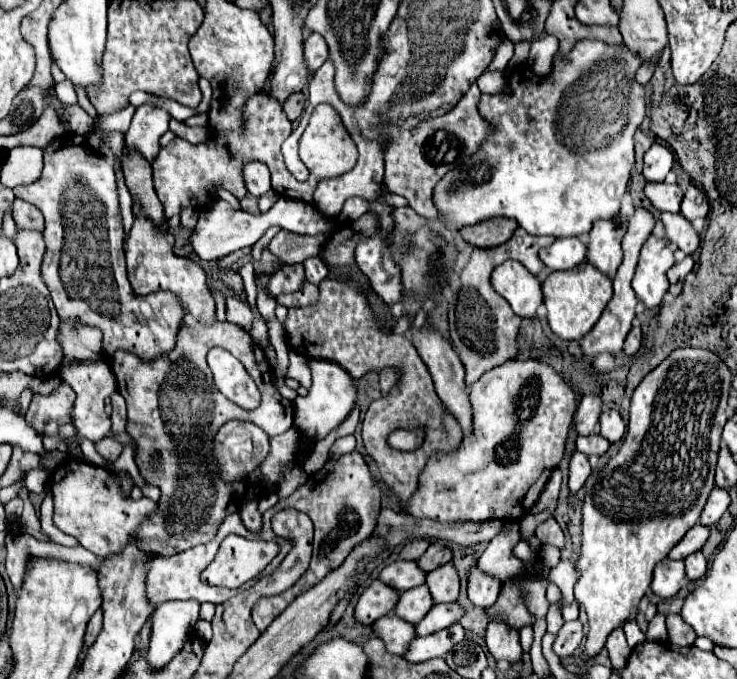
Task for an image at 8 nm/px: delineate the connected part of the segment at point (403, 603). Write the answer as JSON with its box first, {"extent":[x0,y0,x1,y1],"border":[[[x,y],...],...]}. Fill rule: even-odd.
{"extent":[392,585,432,625],"border":[[[420,585],[420,587],[414,587],[410,591],[400,593],[400,599],[398,599],[398,603],[396,603],[392,613],[396,617],[416,625],[428,613],[430,607],[432,607],[432,597],[428,593],[428,587]]]}

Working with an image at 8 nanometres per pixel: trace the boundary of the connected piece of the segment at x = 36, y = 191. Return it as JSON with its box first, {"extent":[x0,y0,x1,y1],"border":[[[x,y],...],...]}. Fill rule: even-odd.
{"extent":[14,131,186,361],"border":[[[94,131],[88,135],[68,133],[54,141],[54,145],[44,149],[44,171],[40,179],[30,185],[16,187],[14,195],[36,205],[46,219],[46,255],[42,263],[42,277],[52,293],[52,301],[60,319],[74,319],[100,329],[104,335],[102,353],[104,357],[108,357],[108,361],[118,349],[130,351],[144,361],[152,361],[174,349],[174,341],[178,339],[178,329],[182,327],[186,307],[182,305],[182,301],[178,301],[178,297],[174,297],[174,293],[162,291],[138,297],[130,287],[124,263],[124,227],[118,207],[116,177],[112,165],[112,151],[98,139]]]}

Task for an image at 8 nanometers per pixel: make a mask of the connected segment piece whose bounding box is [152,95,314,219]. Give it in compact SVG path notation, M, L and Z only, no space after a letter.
M268 95L250 97L244 107L246 117L246 131L244 133L216 133L204 143L188 143L180 137L172 139L162 151L158 153L152 171L154 171L154 189L164 205L164 213L170 219L172 215L180 215L184 207L192 207L198 213L210 209L210 205L218 199L218 189L226 189L238 199L244 199L248 189L242 181L242 165L246 161L262 161L268 165L272 173L272 189L282 197L292 197L298 201L312 203L314 185L310 181L296 181L294 175L286 169L280 143L292 133L292 125L282 111L282 103Z

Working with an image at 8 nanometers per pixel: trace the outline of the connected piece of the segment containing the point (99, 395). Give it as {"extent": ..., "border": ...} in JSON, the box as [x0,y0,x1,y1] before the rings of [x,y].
{"extent":[60,359,117,441],"border":[[[102,359],[98,361],[66,361],[66,365],[60,369],[60,377],[64,383],[68,383],[76,391],[76,403],[72,411],[72,423],[78,429],[76,441],[80,437],[88,437],[90,441],[98,441],[112,429],[112,419],[105,413],[105,399],[117,390],[117,382],[110,365]]]}

